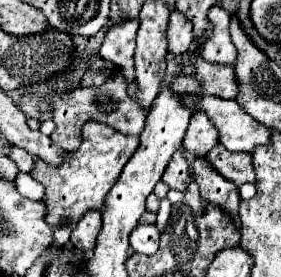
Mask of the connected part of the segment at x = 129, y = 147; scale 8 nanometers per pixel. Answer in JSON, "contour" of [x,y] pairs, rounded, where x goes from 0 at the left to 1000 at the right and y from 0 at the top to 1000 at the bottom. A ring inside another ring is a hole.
{"contour":[[[313,437],[292,466],[285,538],[228,552],[228,596],[206,603],[157,596],[157,581],[121,567],[121,603],[107,632],[157,668],[149,733],[164,747],[171,812],[185,827],[228,805],[270,812],[313,755],[363,755],[377,697],[413,661],[434,603],[484,545],[484,531],[491,531],[491,495],[448,495],[434,480],[413,480],[413,466],[384,451],[356,451],[349,437]]]}

